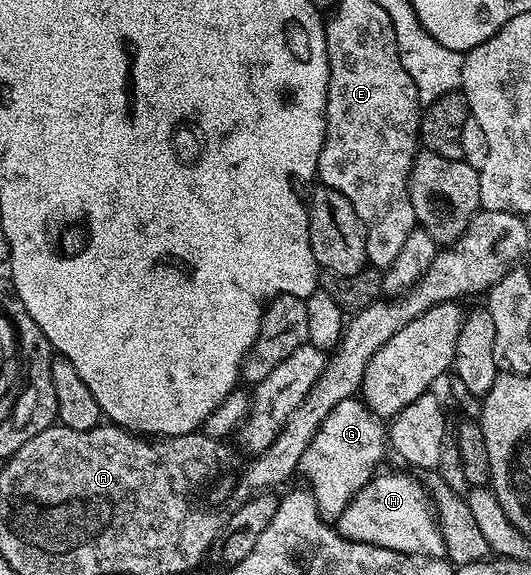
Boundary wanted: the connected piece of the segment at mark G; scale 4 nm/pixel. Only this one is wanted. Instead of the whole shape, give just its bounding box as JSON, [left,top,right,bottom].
[298,396,389,522]

